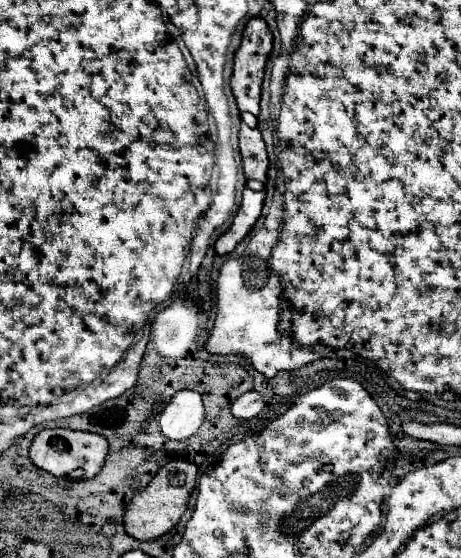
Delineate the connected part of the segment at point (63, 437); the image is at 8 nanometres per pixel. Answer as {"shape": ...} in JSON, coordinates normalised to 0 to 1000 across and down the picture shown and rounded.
{"shape":[[[104,767],[78,778],[78,785],[65,796],[65,824],[117,849],[117,853],[148,853],[156,842],[178,839],[191,857],[204,857],[213,849],[213,842],[226,832],[226,821],[234,814],[234,792],[217,781],[217,778],[200,778],[200,774],[169,774],[169,771],[152,771],[152,767]]]}

